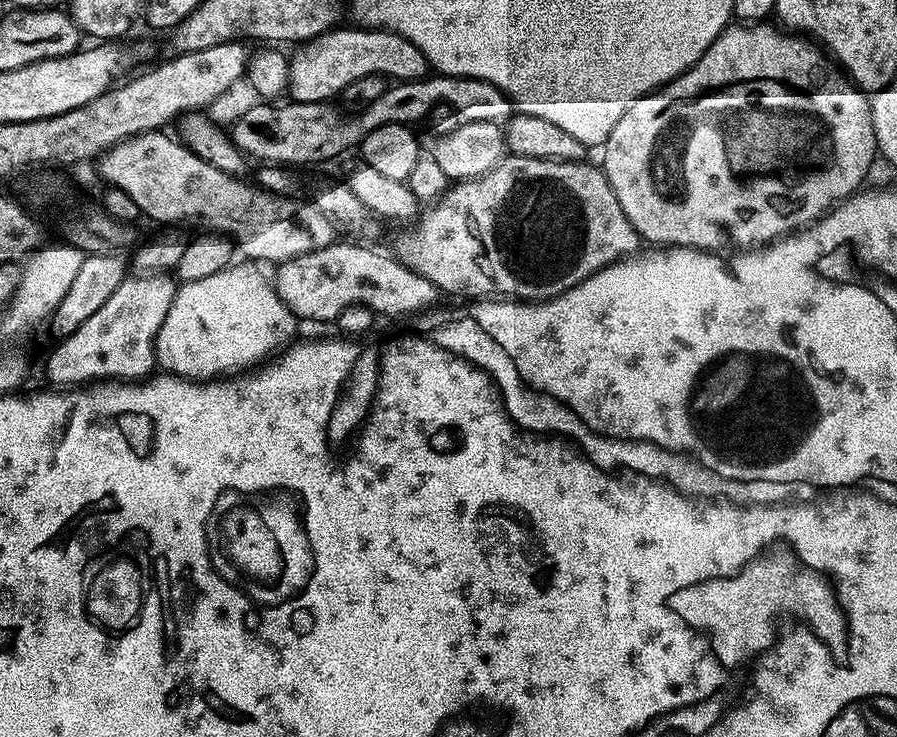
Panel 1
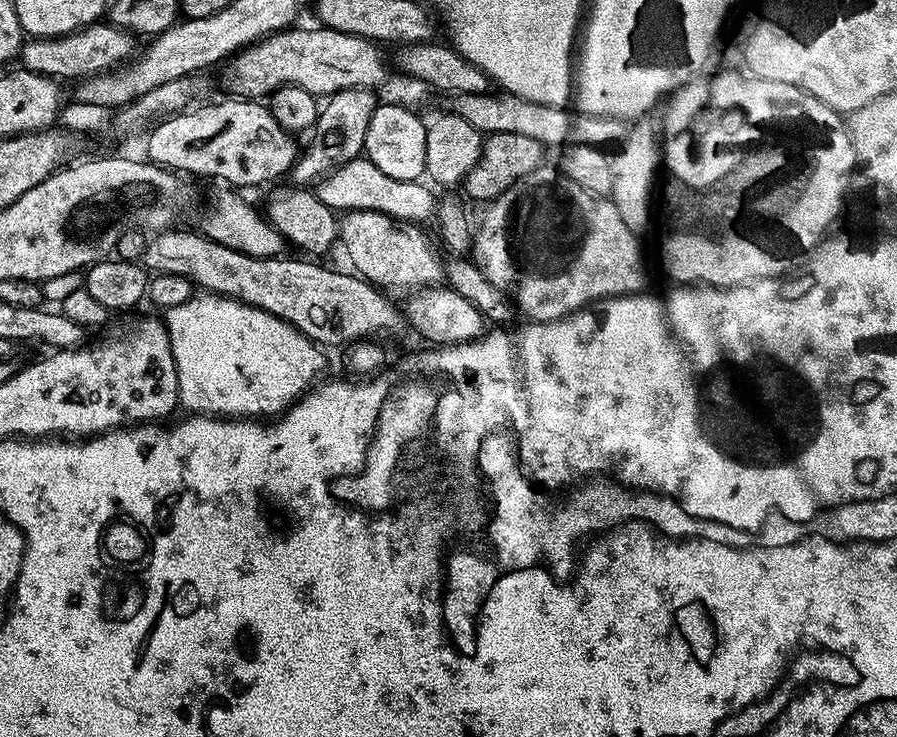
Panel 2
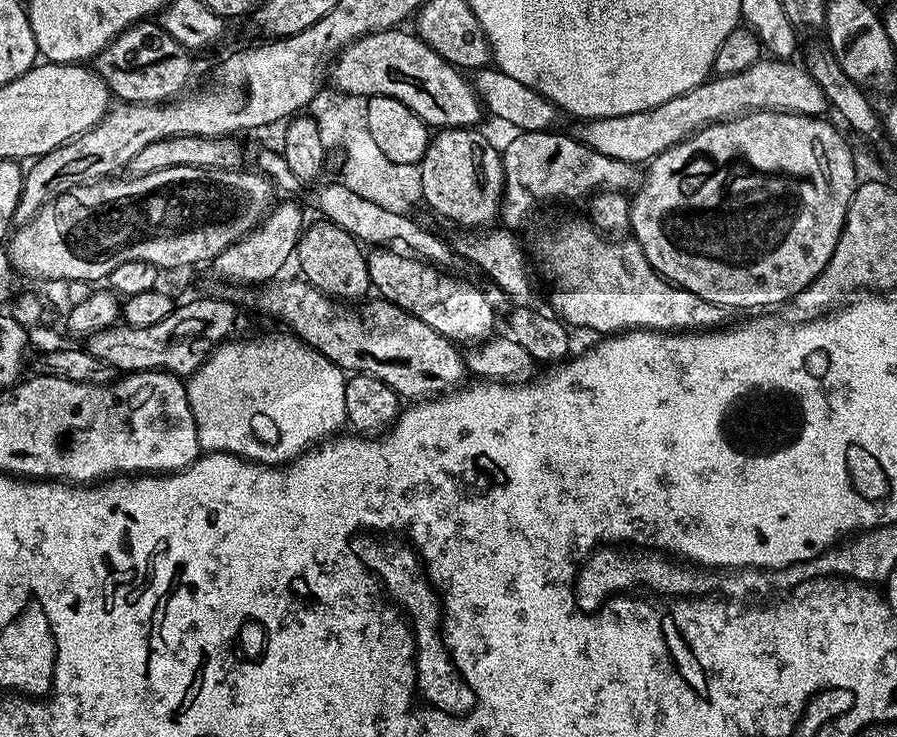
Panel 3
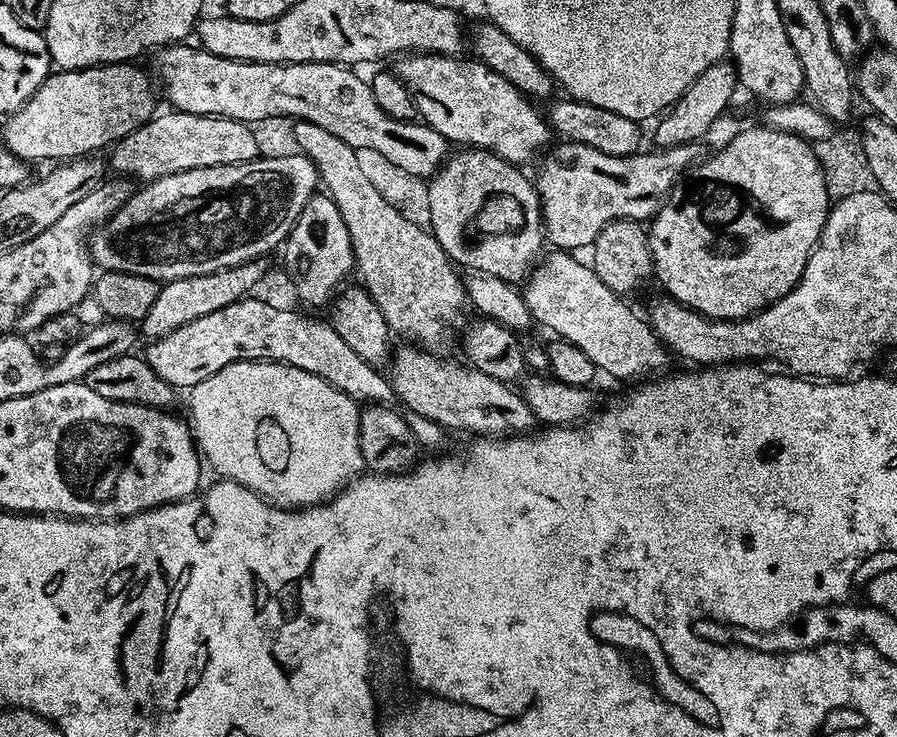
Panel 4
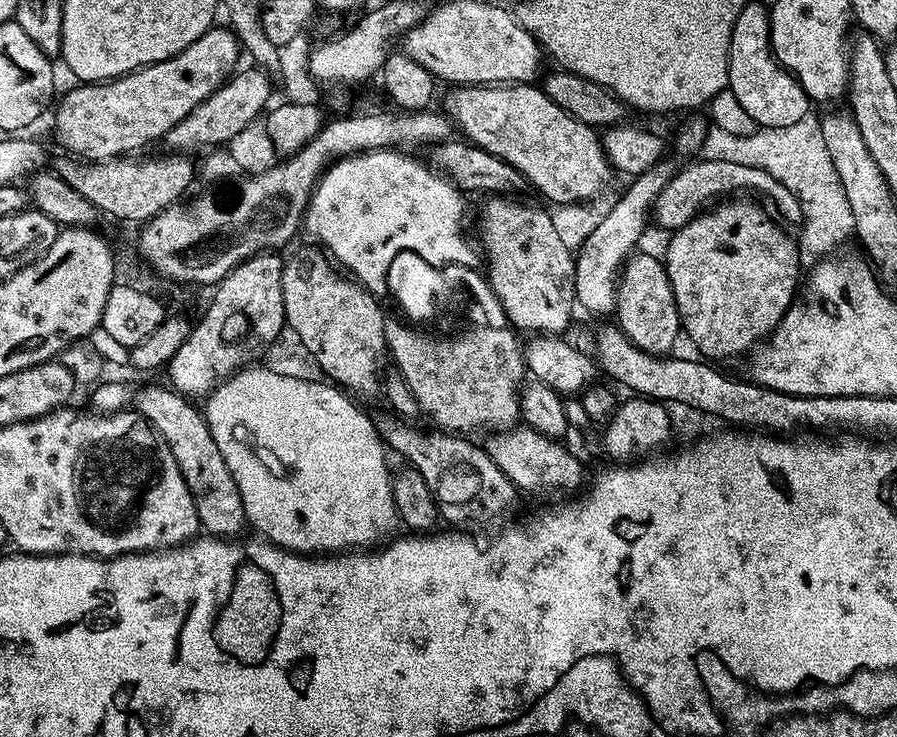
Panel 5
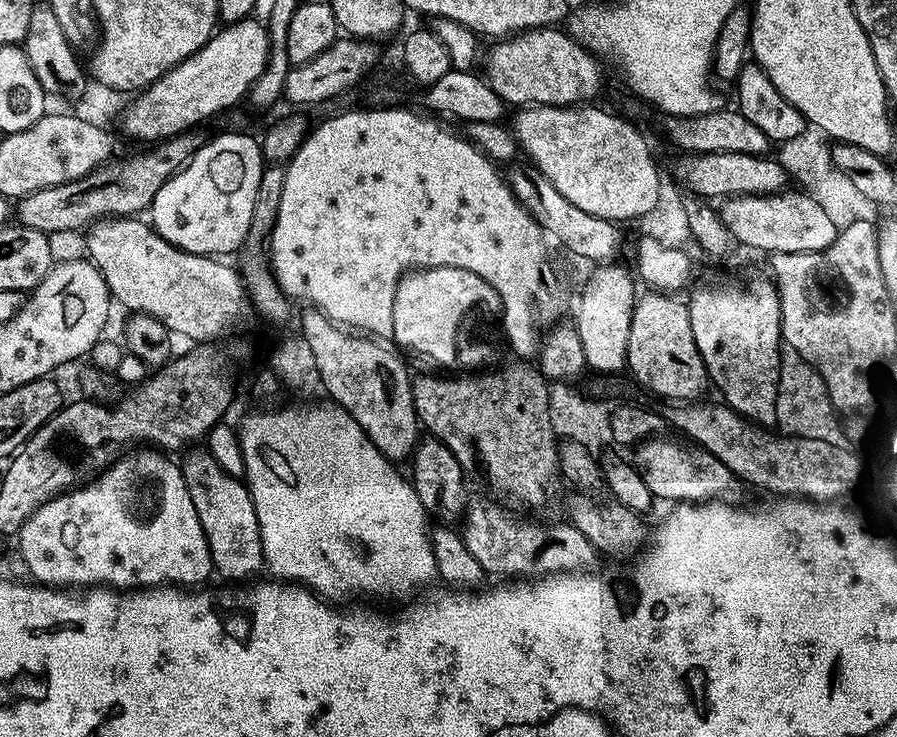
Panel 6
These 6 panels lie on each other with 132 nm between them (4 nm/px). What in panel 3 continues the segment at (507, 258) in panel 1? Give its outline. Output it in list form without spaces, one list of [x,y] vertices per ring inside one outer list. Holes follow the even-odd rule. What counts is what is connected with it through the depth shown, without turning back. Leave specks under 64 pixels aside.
[[[587,218],[564,220],[552,232],[540,232],[530,244],[530,256],[552,279],[552,308],[564,324],[576,328],[589,328],[596,334],[619,334],[625,330],[650,332],[702,332],[720,330],[729,323],[729,313],[698,294],[680,288],[660,276],[646,258],[642,246],[634,238],[609,238],[600,233]]]

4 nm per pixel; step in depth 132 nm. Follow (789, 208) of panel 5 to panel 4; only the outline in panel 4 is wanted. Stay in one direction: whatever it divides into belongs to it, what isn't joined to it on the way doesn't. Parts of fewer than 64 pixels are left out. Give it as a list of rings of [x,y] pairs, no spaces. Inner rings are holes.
[[[696,142],[652,152],[641,150],[633,156],[602,154],[594,146],[581,144],[557,145],[543,157],[540,177],[535,177],[534,183],[540,194],[547,239],[551,243],[553,240],[560,250],[587,249],[598,238],[602,226],[615,220],[651,221],[668,201],[673,188],[702,156],[701,145]]]

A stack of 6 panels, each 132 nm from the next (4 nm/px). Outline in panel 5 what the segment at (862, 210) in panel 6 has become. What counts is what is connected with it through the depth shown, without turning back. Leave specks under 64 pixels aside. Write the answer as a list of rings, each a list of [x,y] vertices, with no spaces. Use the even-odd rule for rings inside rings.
[[[809,112],[802,118],[802,120],[798,121],[796,124],[792,124],[791,126],[786,127],[759,127],[753,129],[754,132],[734,132],[730,130],[728,127],[724,126],[720,122],[711,121],[709,123],[709,128],[707,132],[707,136],[704,139],[703,146],[701,148],[700,154],[703,159],[710,161],[726,161],[726,162],[735,162],[742,166],[754,166],[756,169],[761,169],[762,171],[770,174],[772,178],[779,182],[780,185],[786,186],[788,190],[796,195],[796,199],[800,202],[800,211],[801,211],[801,219],[802,225],[804,224],[804,228],[802,230],[802,236],[797,239],[797,248],[799,250],[799,260],[801,267],[810,270],[820,259],[823,259],[826,255],[829,255],[840,241],[842,241],[847,235],[850,236],[856,229],[856,223],[854,222],[853,211],[850,209],[850,204],[845,194],[845,187],[842,186],[841,180],[838,176],[838,172],[834,170],[834,162],[833,159],[830,158],[830,152],[826,150],[826,142],[823,141],[823,133],[820,124],[819,117],[812,112]]]

